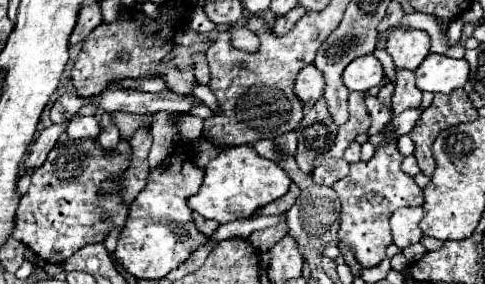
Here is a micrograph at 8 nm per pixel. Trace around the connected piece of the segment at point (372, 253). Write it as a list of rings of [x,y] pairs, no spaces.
[[[390,122],[382,128],[382,134],[386,136],[386,142],[376,148],[376,154],[368,162],[350,164],[348,176],[332,184],[332,190],[336,190],[342,202],[338,238],[352,250],[362,268],[376,266],[386,258],[386,248],[392,244],[388,224],[392,212],[400,206],[422,206],[424,202],[424,190],[414,182],[412,176],[402,172],[404,156],[398,150],[398,140]]]

